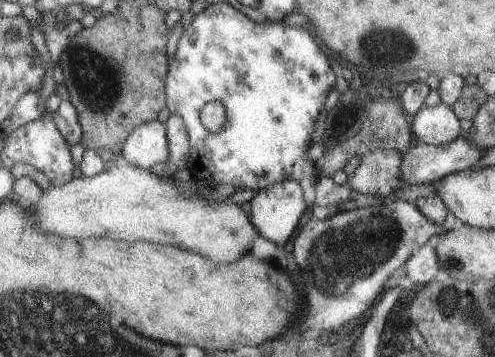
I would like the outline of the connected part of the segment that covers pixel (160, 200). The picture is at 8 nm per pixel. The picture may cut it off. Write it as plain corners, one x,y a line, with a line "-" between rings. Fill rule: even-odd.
119,164
108,168
92,177
81,176
61,186
50,185
45,188
41,197
31,204
25,204
29,217
36,229
47,236
57,235
62,239
79,239
79,237
103,237
109,235
113,239
125,241
159,241
187,247
191,251
199,251
199,255
211,255
215,263
236,261
249,252
252,240
257,237
255,229
250,225
246,207
238,207
227,201
206,203
197,197
196,192
181,195
174,187
175,181
165,183
163,177
153,175
147,169
131,164

